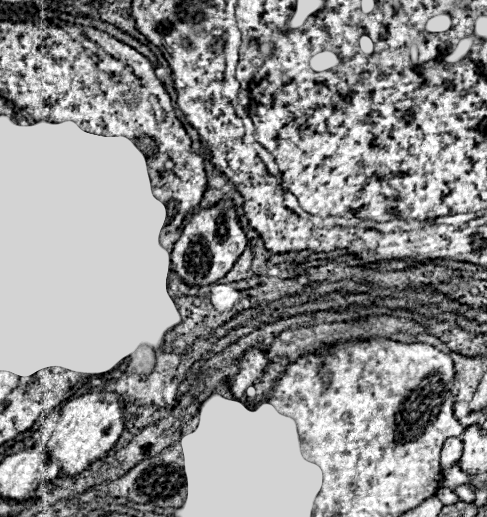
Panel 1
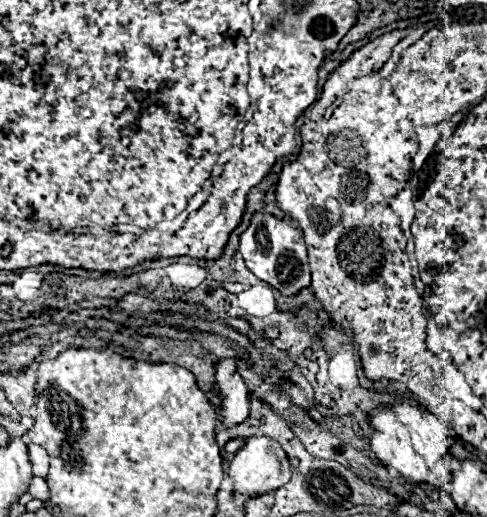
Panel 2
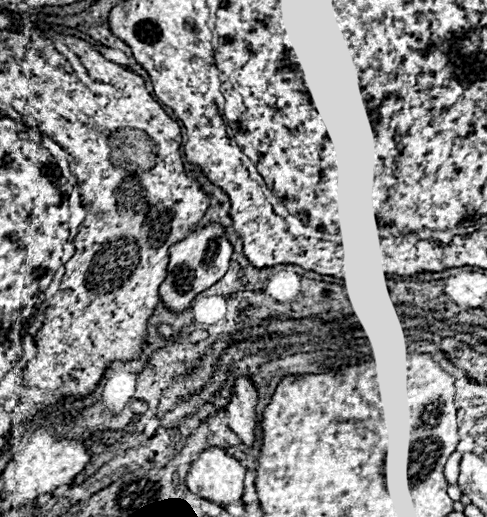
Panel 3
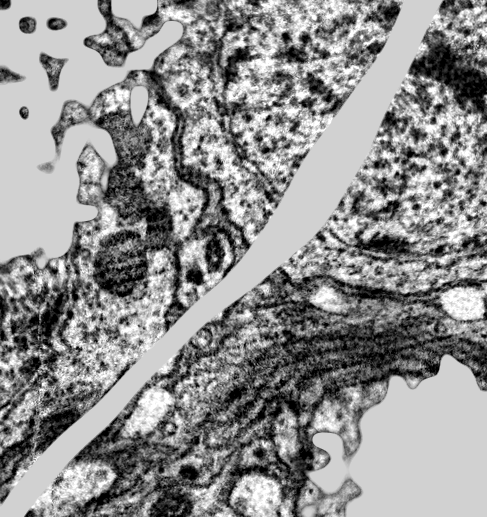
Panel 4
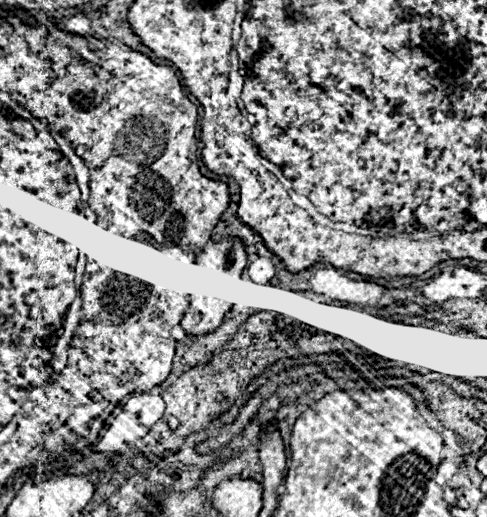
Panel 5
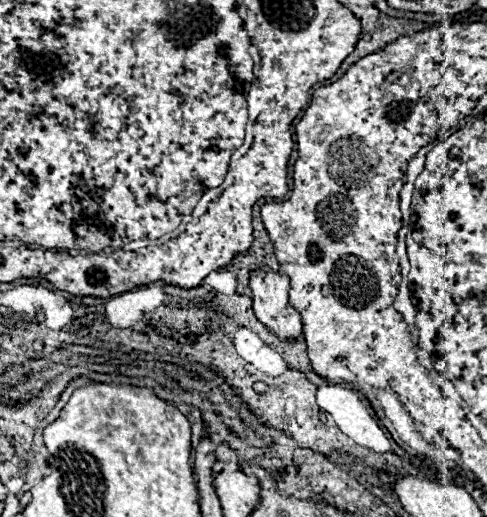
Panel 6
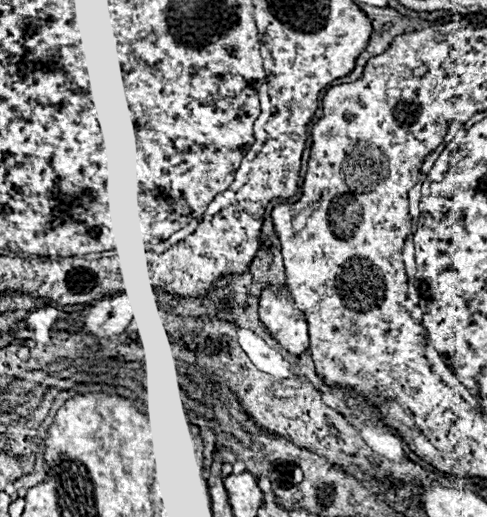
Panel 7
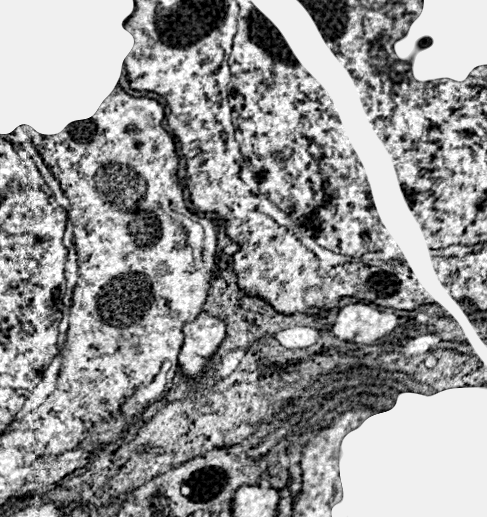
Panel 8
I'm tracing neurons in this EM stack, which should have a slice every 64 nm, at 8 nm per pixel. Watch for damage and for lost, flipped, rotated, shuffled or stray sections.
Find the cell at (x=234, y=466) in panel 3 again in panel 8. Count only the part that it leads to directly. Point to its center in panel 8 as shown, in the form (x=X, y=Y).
(x=254, y=506)

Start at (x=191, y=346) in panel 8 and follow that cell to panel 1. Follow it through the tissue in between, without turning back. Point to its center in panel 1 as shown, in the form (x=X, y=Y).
(x=211, y=241)

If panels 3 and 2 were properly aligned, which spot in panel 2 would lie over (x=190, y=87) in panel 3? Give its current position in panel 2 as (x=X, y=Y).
(x=281, y=84)

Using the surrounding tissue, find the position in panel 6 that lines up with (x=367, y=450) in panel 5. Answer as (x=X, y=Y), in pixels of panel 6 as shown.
(x=115, y=437)

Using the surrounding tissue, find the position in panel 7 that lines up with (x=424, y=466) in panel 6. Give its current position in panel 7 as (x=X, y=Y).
(x=440, y=463)

